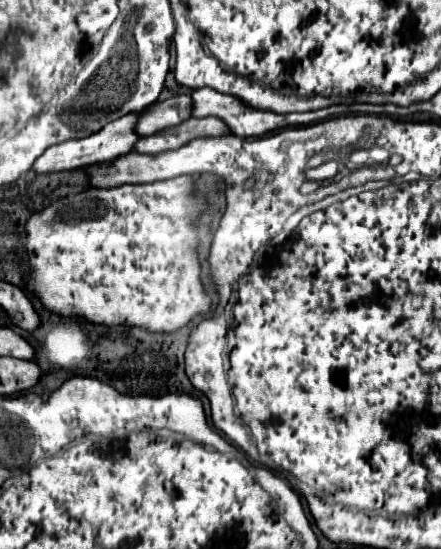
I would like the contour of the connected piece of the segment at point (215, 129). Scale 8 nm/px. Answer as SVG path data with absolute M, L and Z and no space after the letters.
M190 117L188 121L170 127L166 131L160 131L158 135L150 135L150 137L142 137L136 143L136 151L138 153L164 153L164 151L172 151L178 149L194 139L200 137L220 137L220 135L230 135L232 131L226 131L226 123L222 123L222 119L194 119Z

